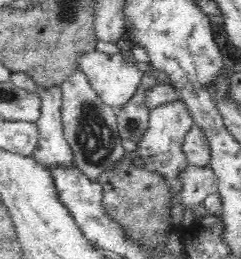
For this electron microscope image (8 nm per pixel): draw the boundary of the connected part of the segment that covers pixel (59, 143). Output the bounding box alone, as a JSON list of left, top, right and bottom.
[31,87,77,169]

